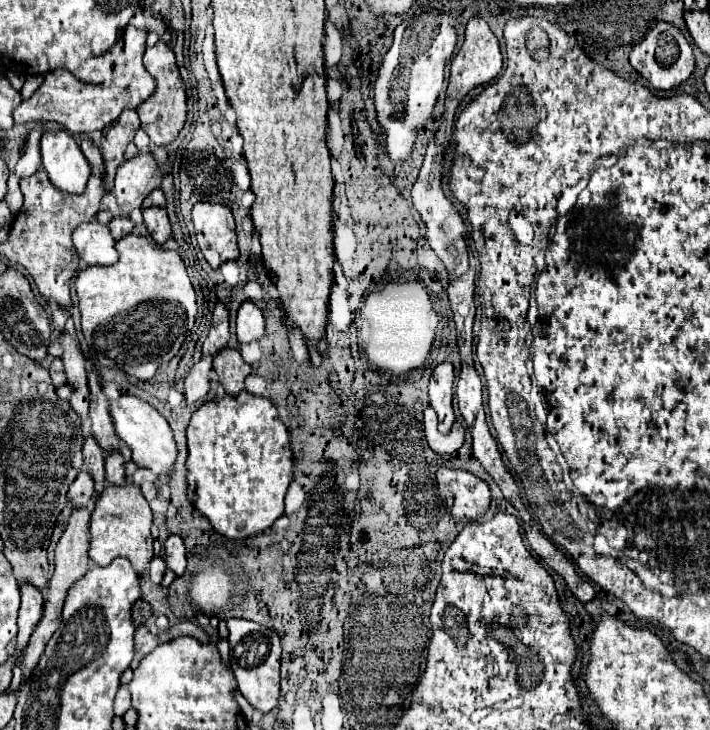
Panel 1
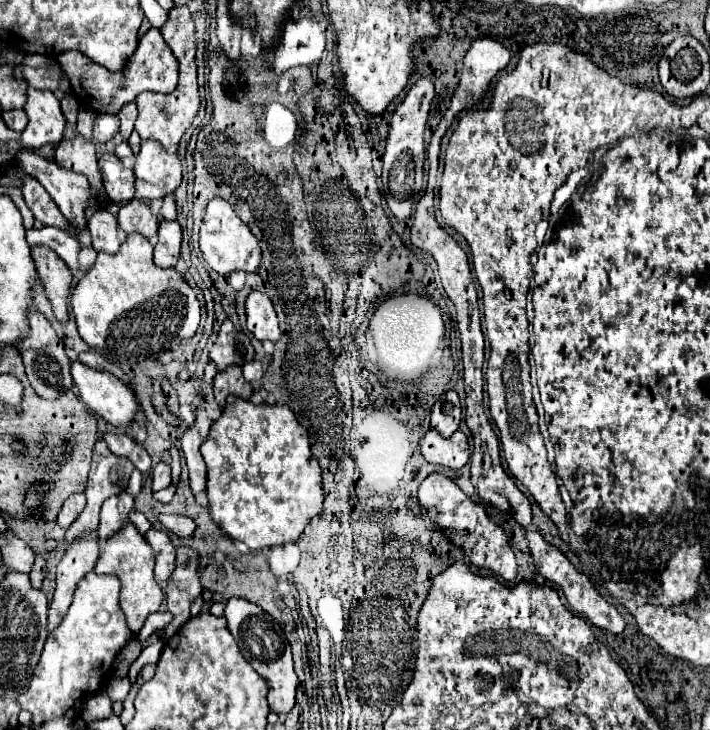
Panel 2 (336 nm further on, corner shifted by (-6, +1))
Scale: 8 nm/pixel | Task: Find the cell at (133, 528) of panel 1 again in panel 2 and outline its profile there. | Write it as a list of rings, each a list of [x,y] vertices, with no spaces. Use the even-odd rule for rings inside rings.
[[[126,524],[120,532],[116,532],[112,538],[108,538],[104,542],[100,558],[94,566],[94,572],[96,574],[114,574],[120,580],[120,584],[122,584],[120,608],[126,616],[126,624],[128,624],[130,632],[138,634],[140,628],[144,626],[144,620],[150,614],[158,612],[158,608],[164,600],[164,594],[162,594],[158,582],[154,580],[154,552],[148,546],[148,542],[144,540],[144,536],[136,530],[136,526]]]

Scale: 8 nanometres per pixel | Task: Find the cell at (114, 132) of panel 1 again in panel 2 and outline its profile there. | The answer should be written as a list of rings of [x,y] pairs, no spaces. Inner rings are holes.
[[[130,102],[126,106],[122,106],[122,110],[118,112],[120,116],[120,134],[124,140],[130,138],[132,130],[134,130],[134,122],[136,122],[136,116],[138,116],[138,110],[136,110],[136,104]]]

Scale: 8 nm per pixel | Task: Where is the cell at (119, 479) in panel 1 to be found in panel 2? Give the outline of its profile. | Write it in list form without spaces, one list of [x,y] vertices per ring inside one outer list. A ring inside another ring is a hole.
[[[122,492],[120,496],[108,498],[102,506],[102,512],[100,512],[100,524],[98,524],[98,530],[96,530],[98,540],[104,542],[112,534],[122,530],[122,526],[128,520],[128,512],[132,508],[134,508],[134,498],[128,496],[126,492]]]

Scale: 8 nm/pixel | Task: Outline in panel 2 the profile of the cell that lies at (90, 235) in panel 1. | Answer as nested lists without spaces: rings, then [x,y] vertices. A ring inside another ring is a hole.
[[[98,210],[88,220],[88,230],[92,234],[92,246],[98,252],[116,254],[120,248],[120,234],[118,234],[118,222],[114,214],[108,210]]]

